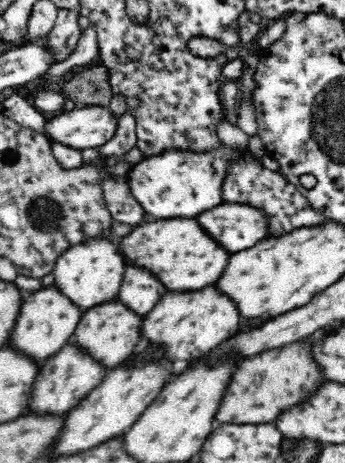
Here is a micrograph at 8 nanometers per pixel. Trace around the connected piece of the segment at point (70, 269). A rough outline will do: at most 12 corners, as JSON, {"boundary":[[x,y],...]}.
{"boundary":[[106,238],[62,252],[57,290],[83,311],[115,298],[125,262]]}

